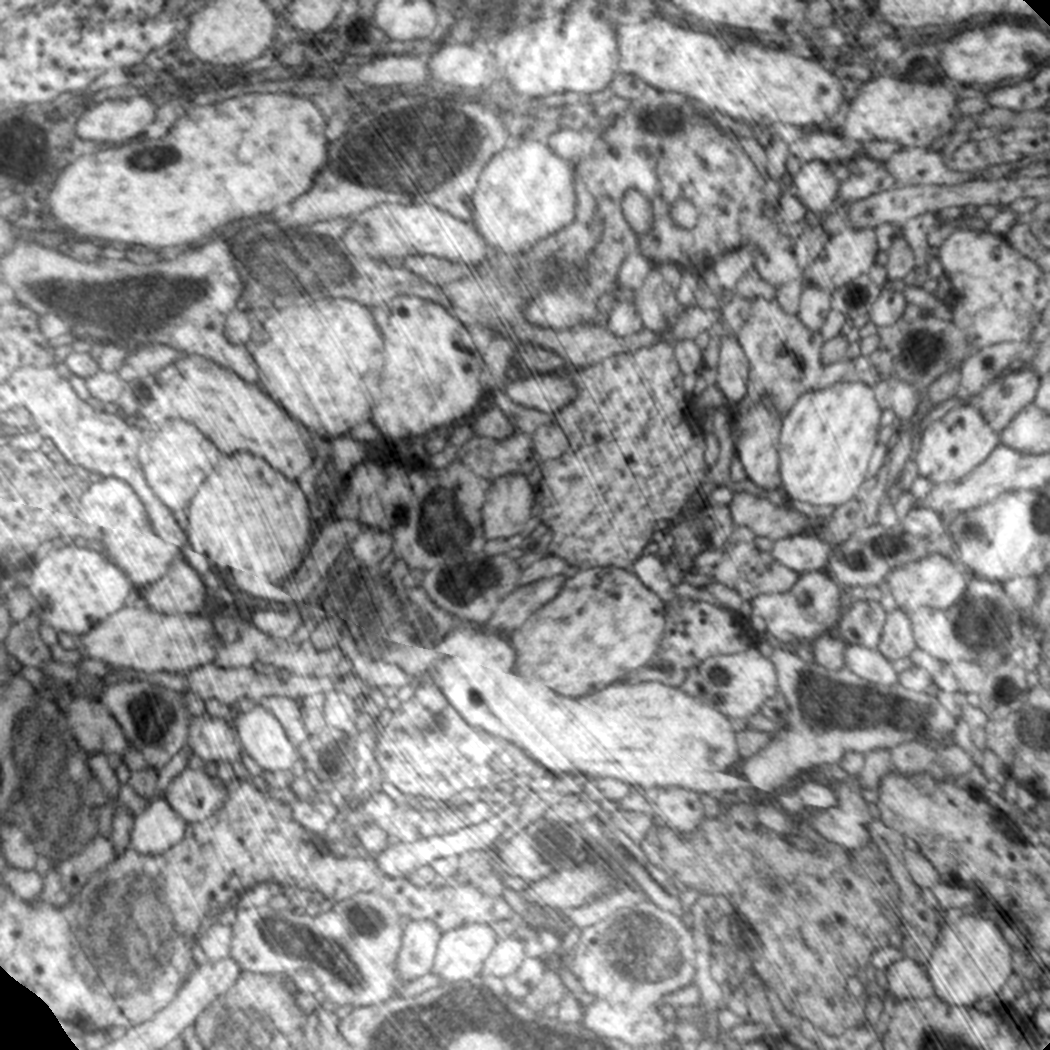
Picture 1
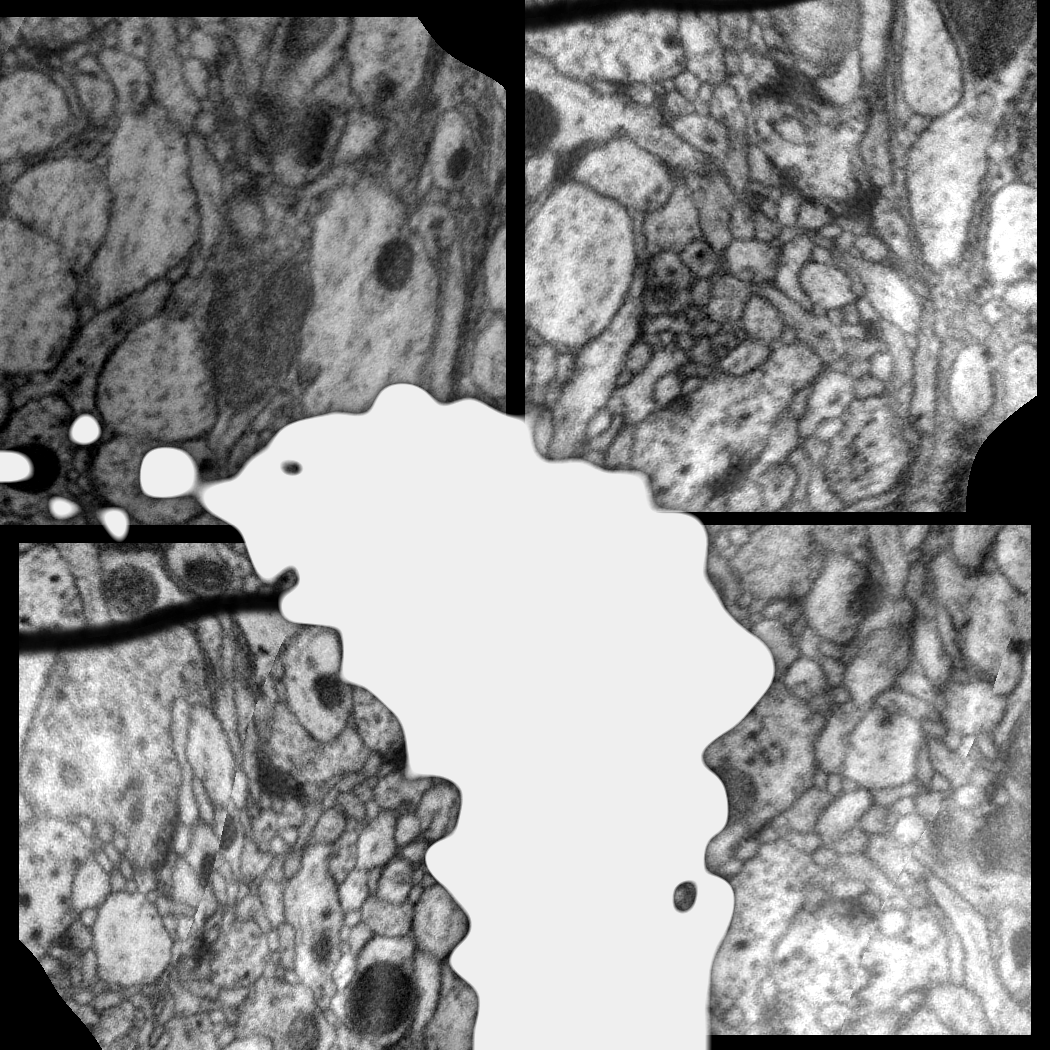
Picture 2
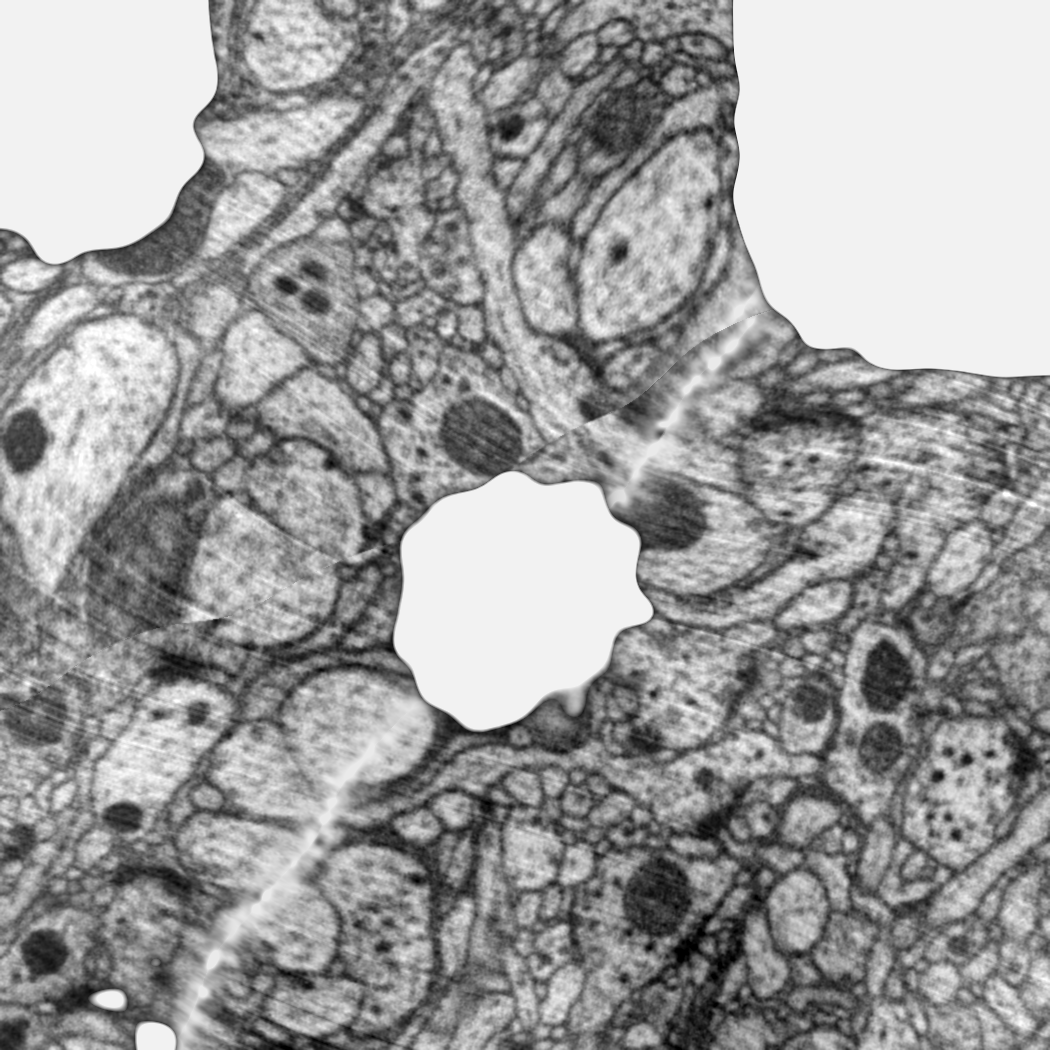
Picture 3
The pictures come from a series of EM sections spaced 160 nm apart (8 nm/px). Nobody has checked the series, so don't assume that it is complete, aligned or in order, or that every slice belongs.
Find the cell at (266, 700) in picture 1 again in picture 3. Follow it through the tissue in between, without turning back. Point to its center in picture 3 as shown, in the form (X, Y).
(614, 809)

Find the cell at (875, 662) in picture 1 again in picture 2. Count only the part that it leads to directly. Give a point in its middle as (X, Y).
(374, 845)

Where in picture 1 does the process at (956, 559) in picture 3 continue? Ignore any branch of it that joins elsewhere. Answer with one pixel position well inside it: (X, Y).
(848, 824)

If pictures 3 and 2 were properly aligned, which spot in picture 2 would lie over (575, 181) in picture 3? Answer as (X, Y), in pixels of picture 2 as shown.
(682, 237)

